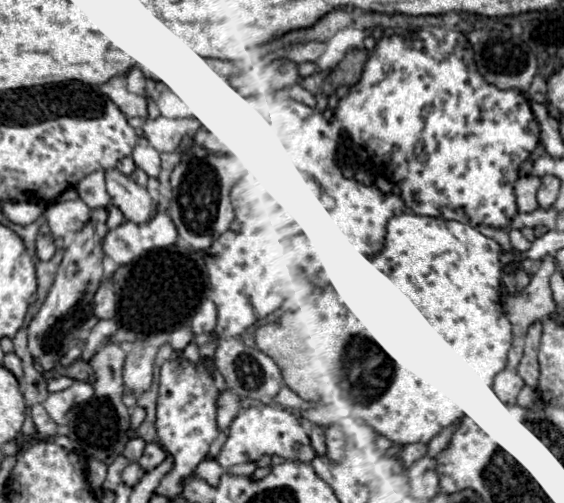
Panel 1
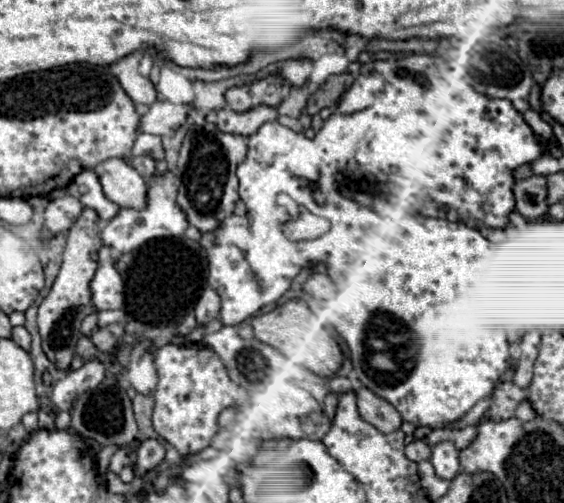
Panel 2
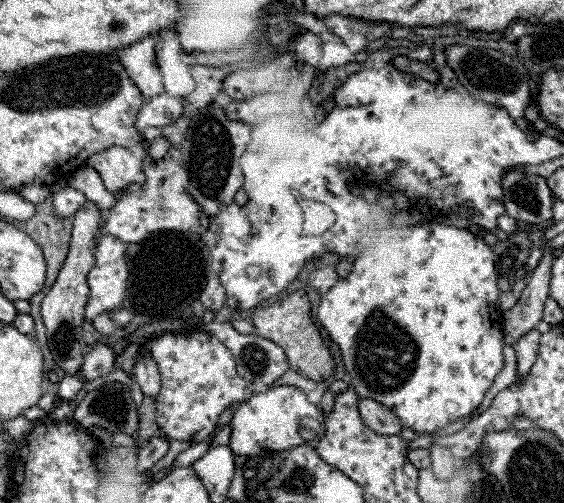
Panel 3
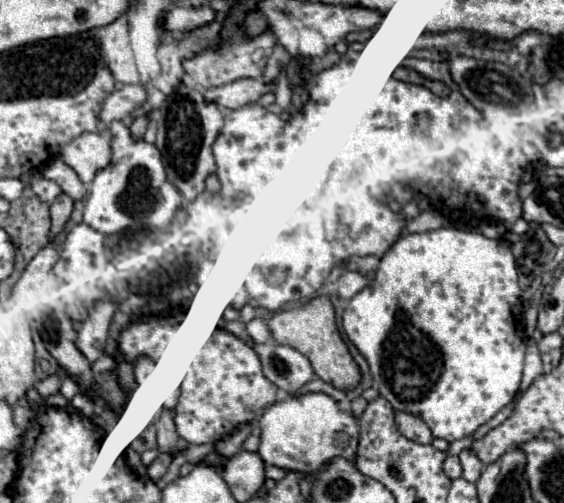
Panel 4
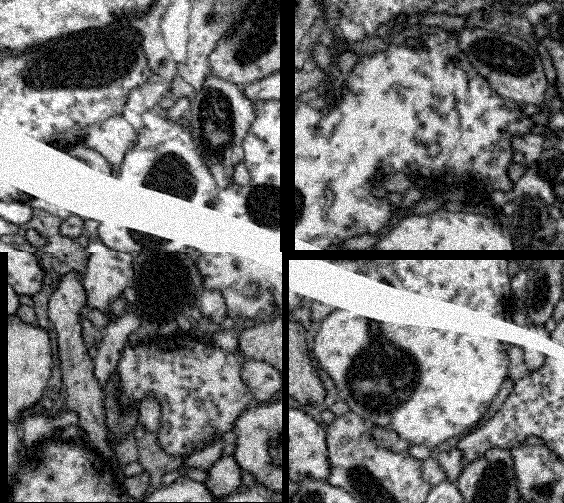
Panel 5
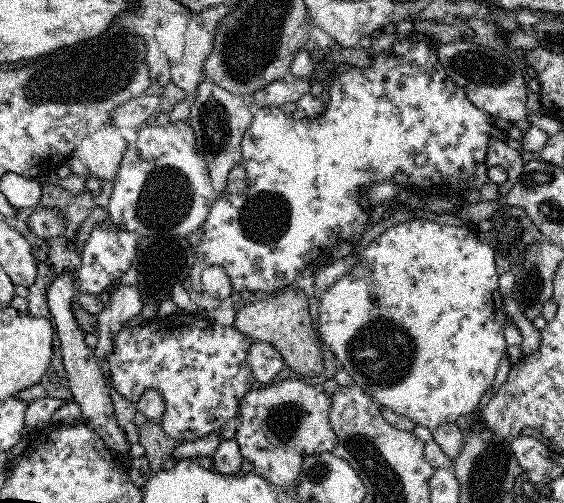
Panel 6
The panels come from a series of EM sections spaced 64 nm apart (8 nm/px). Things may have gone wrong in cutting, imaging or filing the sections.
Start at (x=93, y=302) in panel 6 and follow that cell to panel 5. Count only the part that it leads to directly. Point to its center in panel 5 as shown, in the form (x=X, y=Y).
(x=98, y=318)

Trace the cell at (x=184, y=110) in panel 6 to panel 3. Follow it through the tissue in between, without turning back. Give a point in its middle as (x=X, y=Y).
(x=160, y=147)

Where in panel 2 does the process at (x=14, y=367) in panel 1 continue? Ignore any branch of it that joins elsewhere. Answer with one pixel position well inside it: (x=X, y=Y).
(x=21, y=335)

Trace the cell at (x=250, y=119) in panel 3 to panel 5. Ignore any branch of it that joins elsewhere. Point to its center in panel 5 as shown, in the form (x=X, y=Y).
(x=275, y=87)

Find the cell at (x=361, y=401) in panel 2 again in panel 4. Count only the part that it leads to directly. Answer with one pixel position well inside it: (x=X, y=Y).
(x=409, y=425)

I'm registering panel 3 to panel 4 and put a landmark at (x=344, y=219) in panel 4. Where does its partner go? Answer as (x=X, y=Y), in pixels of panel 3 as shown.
(x=324, y=217)

